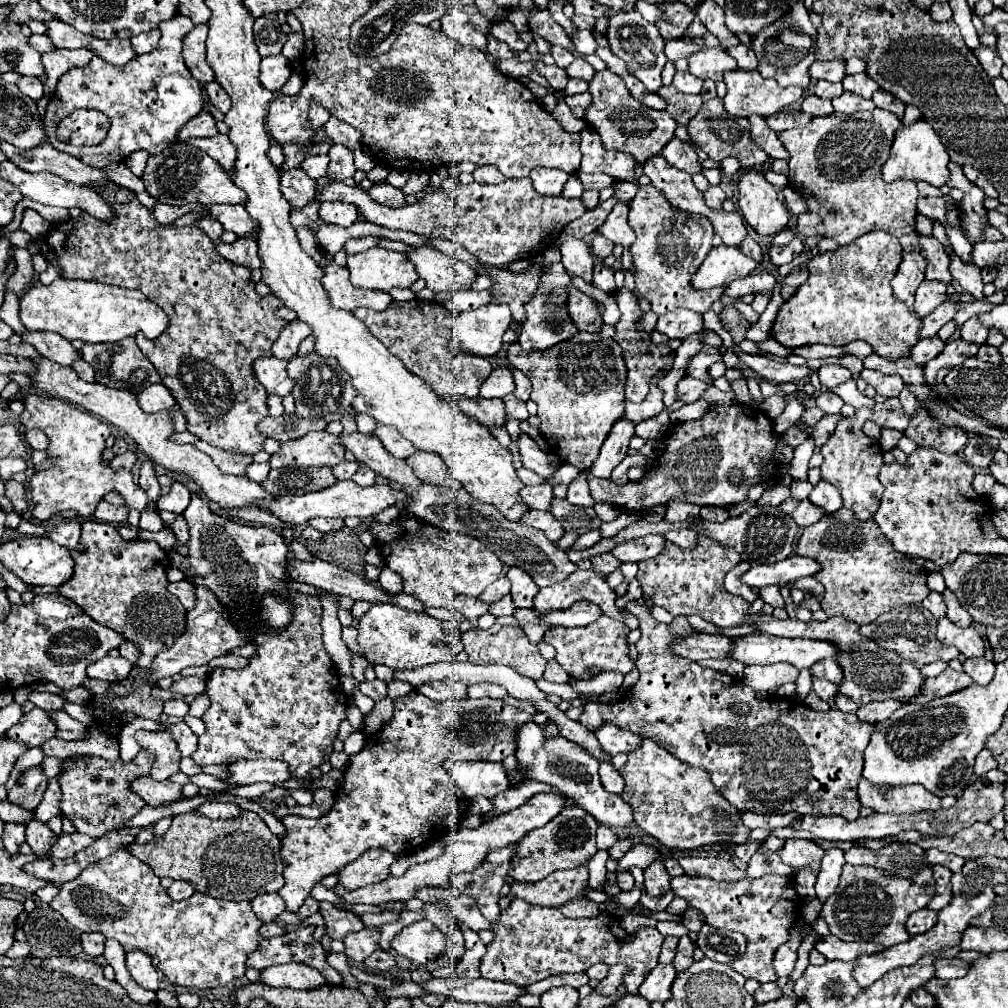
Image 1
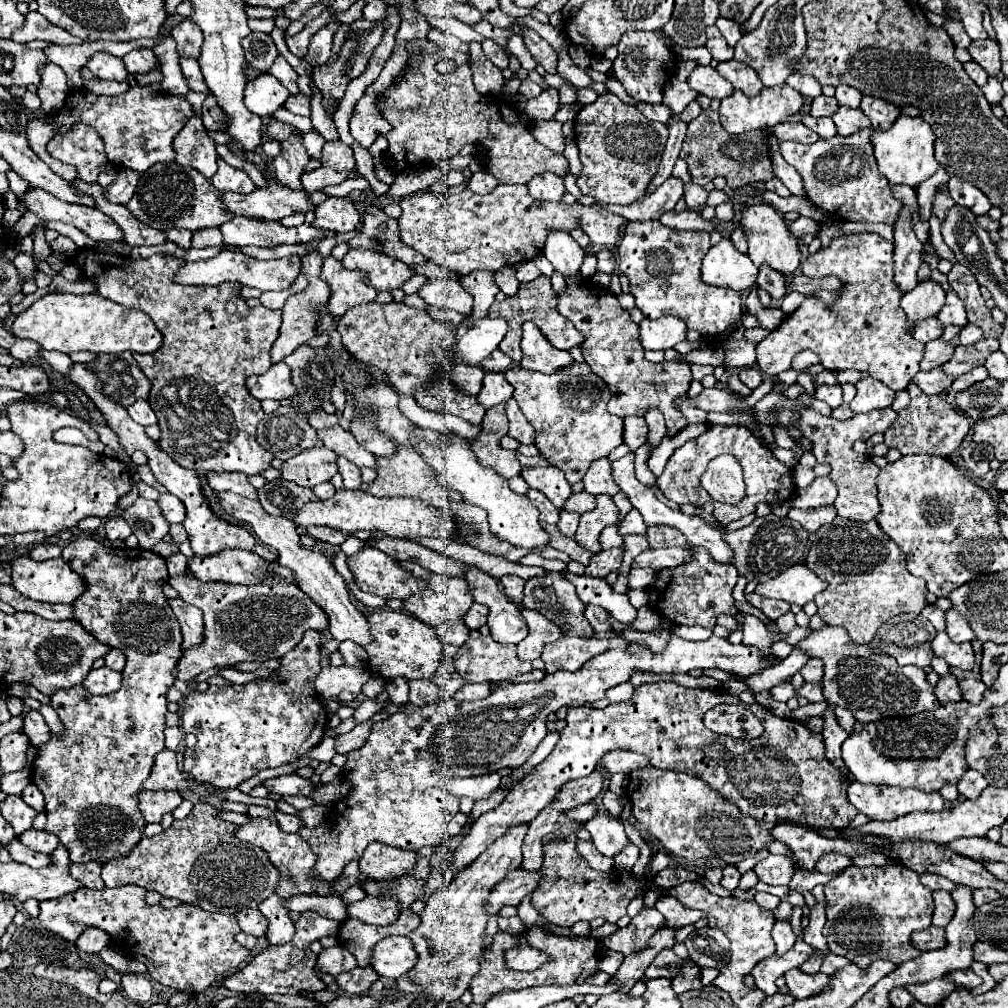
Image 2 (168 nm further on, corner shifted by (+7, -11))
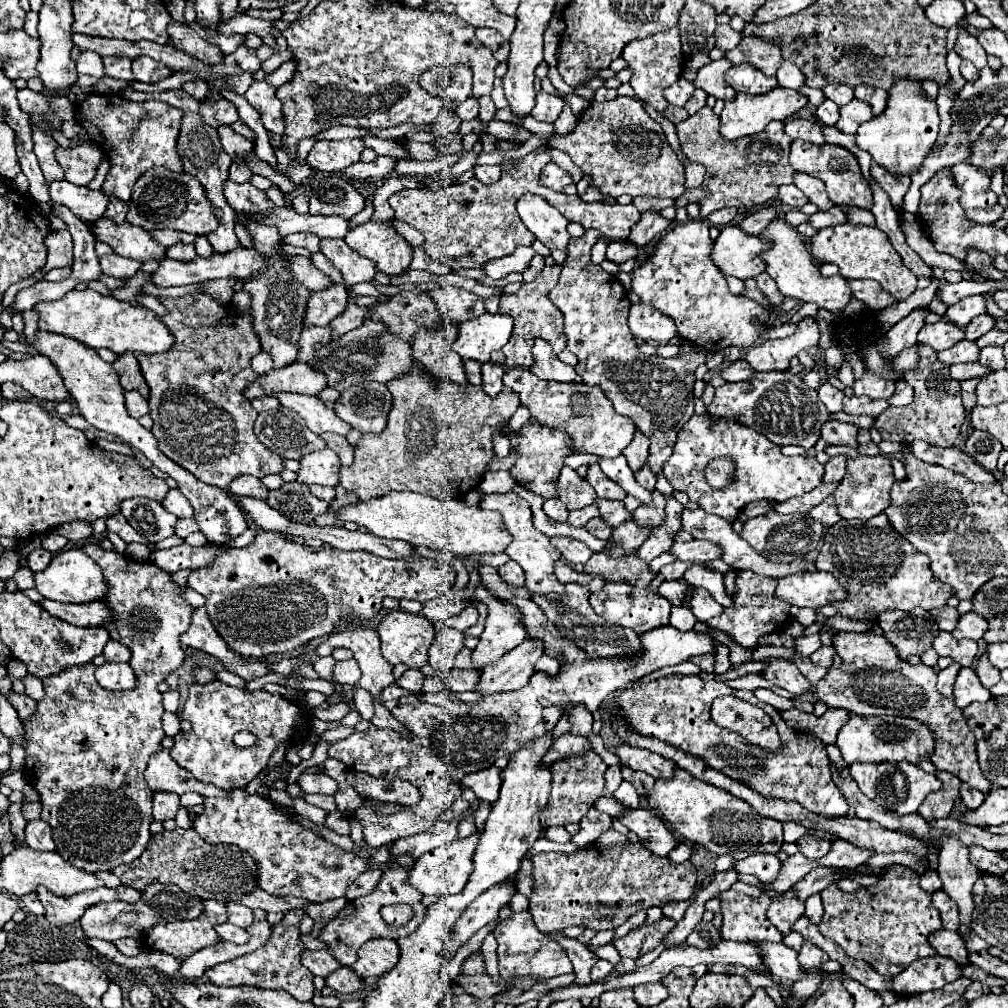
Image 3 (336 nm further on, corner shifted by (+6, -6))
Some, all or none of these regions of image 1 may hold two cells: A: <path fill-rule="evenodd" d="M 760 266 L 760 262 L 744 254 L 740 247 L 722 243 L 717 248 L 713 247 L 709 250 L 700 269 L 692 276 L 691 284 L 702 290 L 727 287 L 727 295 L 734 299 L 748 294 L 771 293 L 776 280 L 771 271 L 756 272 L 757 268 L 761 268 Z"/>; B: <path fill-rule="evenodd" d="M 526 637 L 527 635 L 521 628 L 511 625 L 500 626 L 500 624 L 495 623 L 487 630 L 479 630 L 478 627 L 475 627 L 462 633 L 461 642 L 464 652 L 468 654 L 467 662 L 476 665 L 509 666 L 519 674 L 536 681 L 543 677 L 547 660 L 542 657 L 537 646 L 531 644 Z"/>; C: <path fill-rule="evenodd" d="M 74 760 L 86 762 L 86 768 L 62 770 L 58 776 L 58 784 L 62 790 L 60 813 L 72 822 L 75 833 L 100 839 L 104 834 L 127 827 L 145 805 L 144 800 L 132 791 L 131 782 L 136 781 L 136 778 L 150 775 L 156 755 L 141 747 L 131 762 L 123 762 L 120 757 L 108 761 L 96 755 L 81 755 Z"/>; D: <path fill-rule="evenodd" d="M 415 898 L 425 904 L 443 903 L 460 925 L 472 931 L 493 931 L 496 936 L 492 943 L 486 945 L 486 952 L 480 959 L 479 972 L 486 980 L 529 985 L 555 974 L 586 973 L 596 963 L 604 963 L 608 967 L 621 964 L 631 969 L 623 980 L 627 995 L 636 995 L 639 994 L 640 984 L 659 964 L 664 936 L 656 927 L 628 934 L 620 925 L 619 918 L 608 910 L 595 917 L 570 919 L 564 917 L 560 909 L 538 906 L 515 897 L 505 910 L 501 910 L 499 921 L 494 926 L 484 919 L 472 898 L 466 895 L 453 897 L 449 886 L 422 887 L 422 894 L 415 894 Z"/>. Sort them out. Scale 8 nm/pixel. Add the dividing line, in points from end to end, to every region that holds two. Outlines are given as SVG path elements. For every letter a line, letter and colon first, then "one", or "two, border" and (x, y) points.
A: two, border (755, 272), (734, 279), (727, 287)
B: one
C: one
D: one

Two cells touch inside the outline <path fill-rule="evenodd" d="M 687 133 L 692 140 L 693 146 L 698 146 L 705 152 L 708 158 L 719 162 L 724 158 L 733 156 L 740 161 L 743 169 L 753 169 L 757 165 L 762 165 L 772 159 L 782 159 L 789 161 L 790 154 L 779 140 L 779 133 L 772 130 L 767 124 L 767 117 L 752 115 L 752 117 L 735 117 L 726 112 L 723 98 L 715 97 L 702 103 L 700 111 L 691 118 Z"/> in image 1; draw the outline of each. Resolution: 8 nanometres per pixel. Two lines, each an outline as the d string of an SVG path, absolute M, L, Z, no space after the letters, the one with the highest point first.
M715 97L703 102L700 111L691 118L686 128L693 146L698 146L702 152L707 154L708 158L716 162L720 163L724 158L733 156L740 161L743 170L753 169L769 160L768 154L762 150L758 143L753 141L750 134L751 124L749 124L749 120L732 116L732 114L726 112L723 98Z
M752 115L747 120L751 124L750 134L753 141L759 144L762 150L768 154L768 157L786 161L790 160L790 154L779 140L779 133L772 130L771 126L768 126L767 117Z

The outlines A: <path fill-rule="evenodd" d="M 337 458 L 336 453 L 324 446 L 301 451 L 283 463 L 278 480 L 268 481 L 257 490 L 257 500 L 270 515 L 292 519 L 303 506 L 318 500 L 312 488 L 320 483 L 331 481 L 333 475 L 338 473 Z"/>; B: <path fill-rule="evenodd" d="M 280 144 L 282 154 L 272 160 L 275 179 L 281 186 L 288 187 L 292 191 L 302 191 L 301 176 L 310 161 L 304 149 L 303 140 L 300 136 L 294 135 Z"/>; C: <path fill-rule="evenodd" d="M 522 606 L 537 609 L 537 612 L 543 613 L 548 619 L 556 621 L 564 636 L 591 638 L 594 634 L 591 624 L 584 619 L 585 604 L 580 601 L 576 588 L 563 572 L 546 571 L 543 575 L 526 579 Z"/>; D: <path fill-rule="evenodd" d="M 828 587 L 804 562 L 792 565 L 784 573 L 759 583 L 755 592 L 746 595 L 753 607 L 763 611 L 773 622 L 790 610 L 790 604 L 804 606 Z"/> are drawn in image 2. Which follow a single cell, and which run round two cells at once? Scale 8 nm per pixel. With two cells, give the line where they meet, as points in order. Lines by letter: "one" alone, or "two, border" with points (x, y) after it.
A: two, border (279, 478), (291, 480), (301, 486), (311, 488)
B: one
C: one
D: two, border (754, 592), (765, 597), (785, 600), (789, 604)

